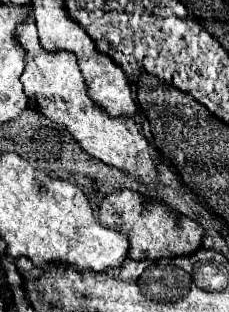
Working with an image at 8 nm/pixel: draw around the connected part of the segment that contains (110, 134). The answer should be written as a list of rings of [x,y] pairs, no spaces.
[[[28,17],[24,25],[18,27],[18,41],[26,51],[26,69],[20,81],[24,85],[28,105],[42,111],[52,121],[64,125],[92,157],[108,165],[114,165],[118,169],[124,169],[128,173],[134,173],[144,183],[156,183],[156,171],[152,155],[148,151],[148,141],[136,129],[134,119],[130,117],[114,119],[88,97],[76,55],[68,51],[58,51],[58,53],[46,51],[38,41],[34,17]]]

